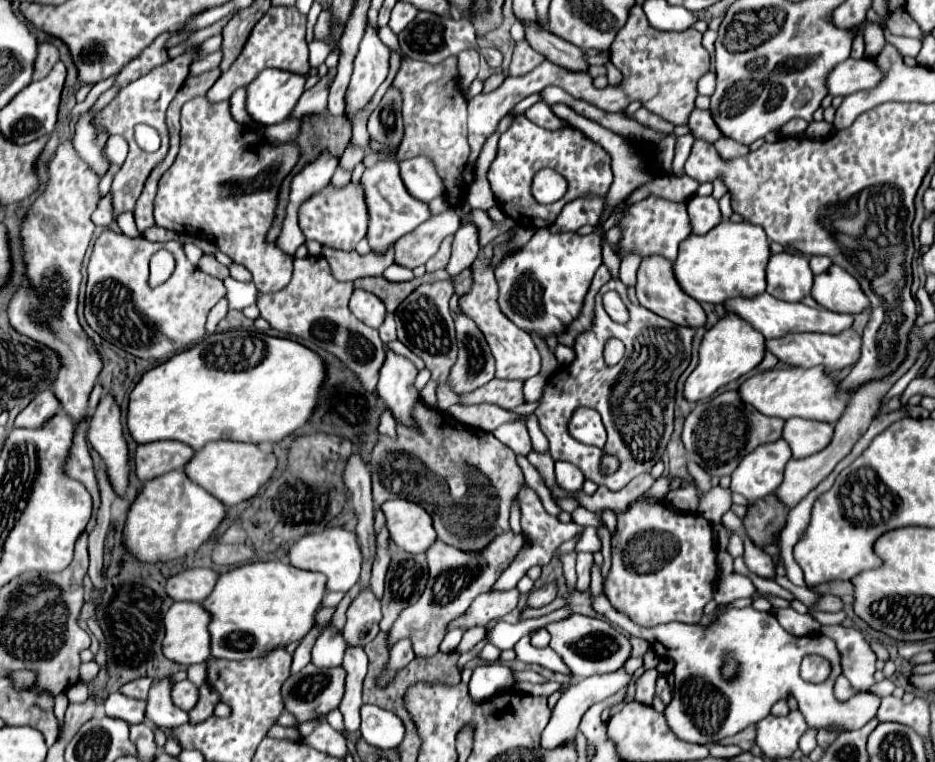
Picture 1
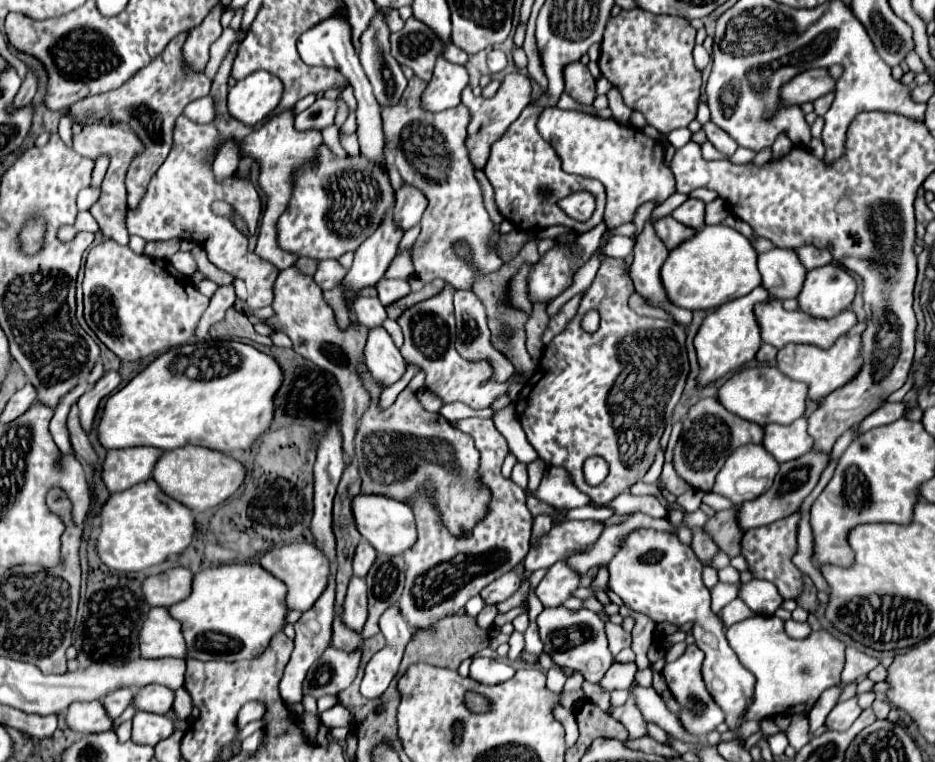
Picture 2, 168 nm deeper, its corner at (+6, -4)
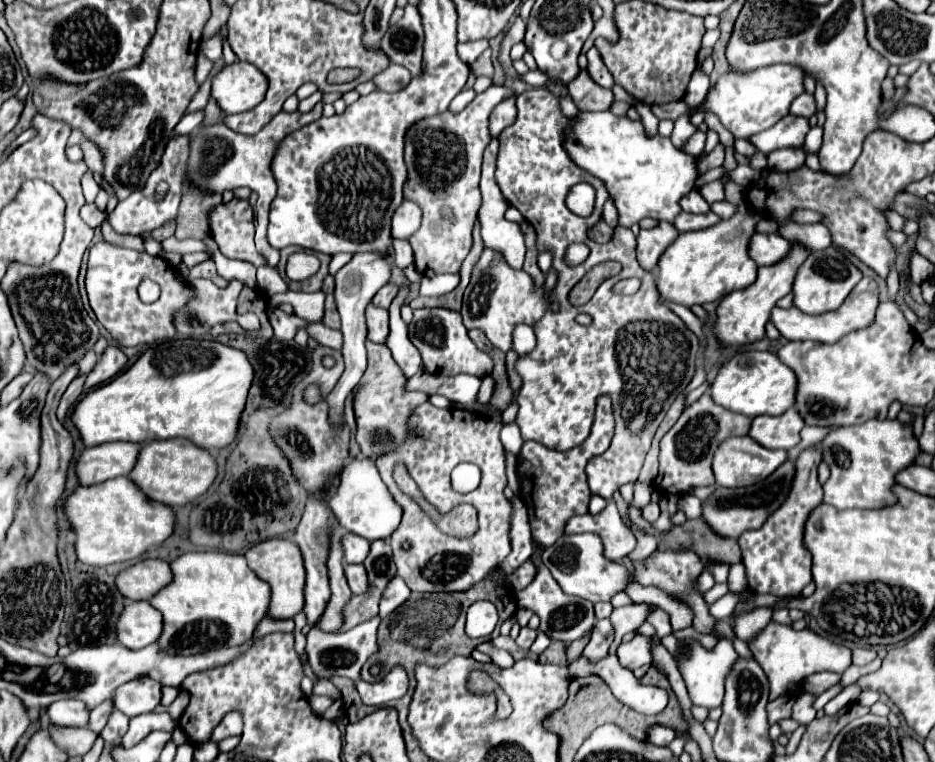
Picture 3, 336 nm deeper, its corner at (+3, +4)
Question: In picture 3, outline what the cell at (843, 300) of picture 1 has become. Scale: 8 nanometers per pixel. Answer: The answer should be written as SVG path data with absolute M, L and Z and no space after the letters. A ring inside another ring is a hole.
M828 247L824 251L812 251L808 259L798 267L794 279L794 307L806 315L822 315L838 309L854 285L862 279L862 273L856 265L852 265L836 247Z

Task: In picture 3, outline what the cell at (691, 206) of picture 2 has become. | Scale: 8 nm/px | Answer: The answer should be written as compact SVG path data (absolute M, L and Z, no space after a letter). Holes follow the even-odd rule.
M692 189L686 197L682 197L680 207L686 213L706 213L706 211L710 211L710 205L704 201L700 191L696 191L696 189Z

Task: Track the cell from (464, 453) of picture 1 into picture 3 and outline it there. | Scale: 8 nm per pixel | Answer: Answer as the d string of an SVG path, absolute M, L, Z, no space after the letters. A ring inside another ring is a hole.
M368 341L368 369L362 377L362 381L356 387L354 395L354 413L356 413L356 441L362 449L362 455L374 459L378 453L384 453L402 437L402 429L406 429L406 417L410 417L410 409L414 405L420 405L428 399L426 393L404 393L402 385L406 381L404 373L396 365L396 361L390 355L390 349L384 343Z

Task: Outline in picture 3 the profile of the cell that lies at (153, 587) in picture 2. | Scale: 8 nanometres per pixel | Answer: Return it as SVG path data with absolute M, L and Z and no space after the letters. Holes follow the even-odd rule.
M144 559L116 577L116 589L126 599L148 599L170 583L170 565L160 559Z

